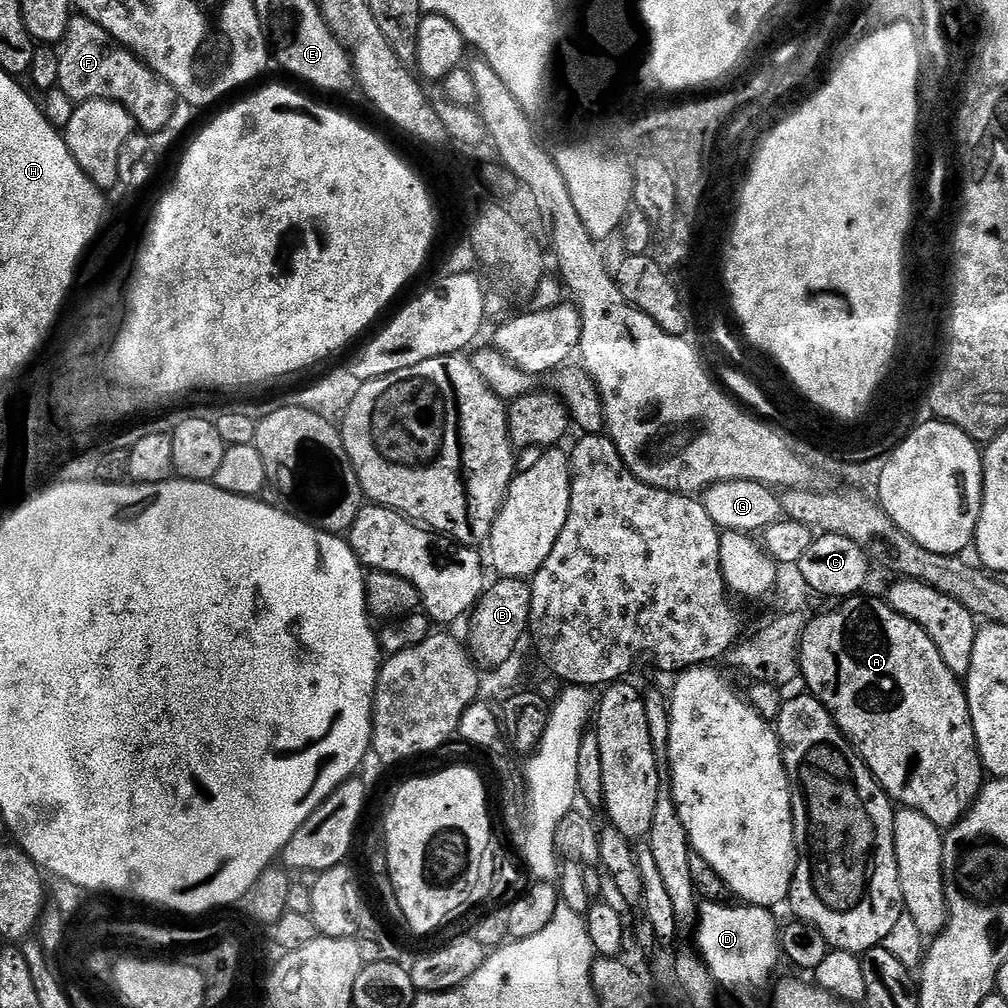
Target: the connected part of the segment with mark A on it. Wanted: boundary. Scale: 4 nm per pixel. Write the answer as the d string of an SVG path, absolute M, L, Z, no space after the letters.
M857 594L841 599L837 608L832 608L829 612L824 612L821 616L816 616L807 621L804 632L801 634L799 647L799 675L809 693L817 696L826 706L826 710L836 719L836 724L840 727L840 732L848 739L849 744L855 748L858 755L864 759L866 766L872 771L872 777L880 783L884 793L889 796L897 805L905 808L918 810L918 814L924 814L930 818L930 822L941 826L951 826L964 817L965 812L972 807L973 800L976 799L982 787L982 781L986 773L980 763L980 752L976 748L976 735L974 726L970 718L970 706L968 705L968 693L961 677L955 676L942 662L942 654L938 646L910 618L898 614L888 605L887 599L867 600L864 594Z

